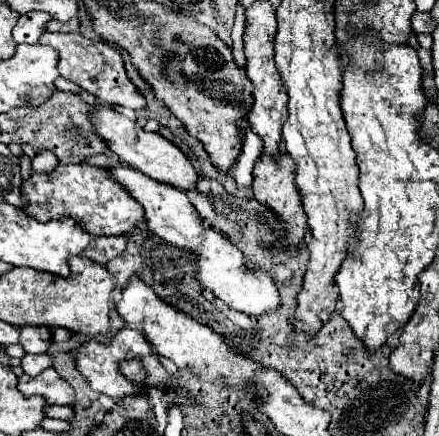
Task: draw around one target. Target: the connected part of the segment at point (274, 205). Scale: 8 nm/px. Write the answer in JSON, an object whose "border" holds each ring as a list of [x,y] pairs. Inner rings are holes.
{"border":[[[288,154],[278,156],[278,164],[274,164],[274,160],[266,160],[266,156],[260,156],[260,160],[254,166],[254,198],[264,204],[266,208],[270,208],[284,224],[286,230],[286,244],[288,246],[298,246],[304,238],[304,234],[308,232],[308,224],[306,224],[306,214],[302,212],[302,202],[300,202],[300,194],[296,190],[294,184],[294,162]]]}

